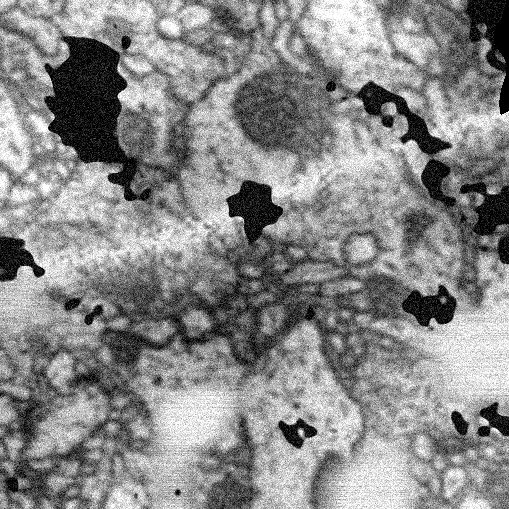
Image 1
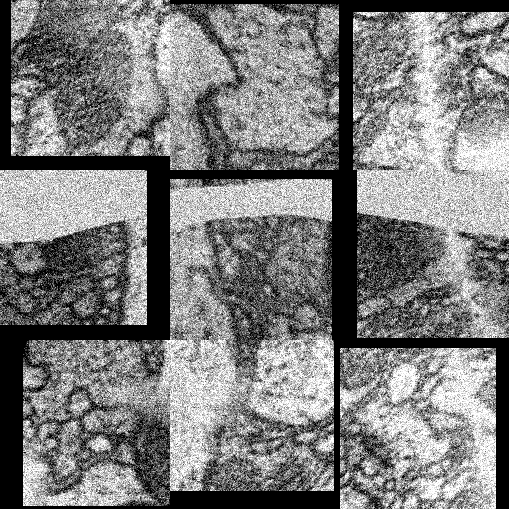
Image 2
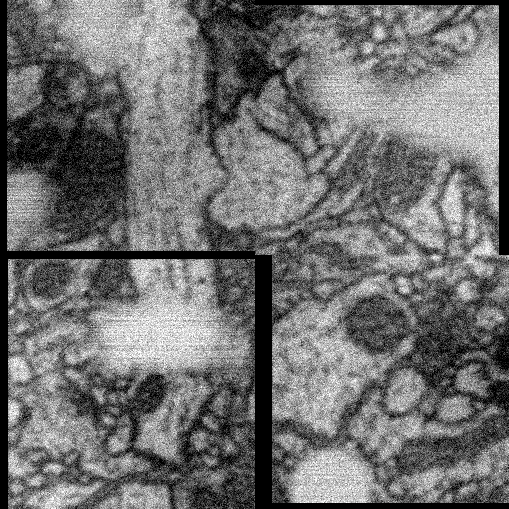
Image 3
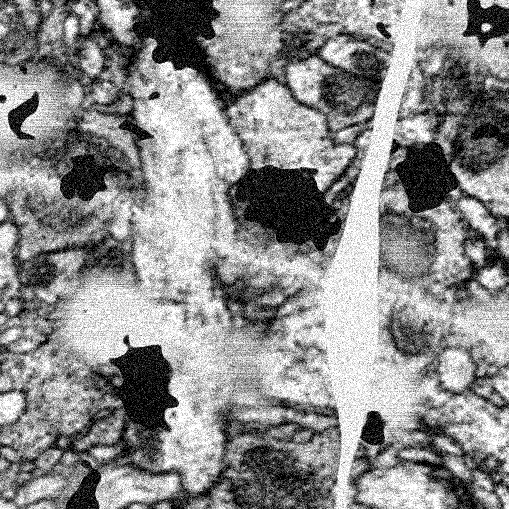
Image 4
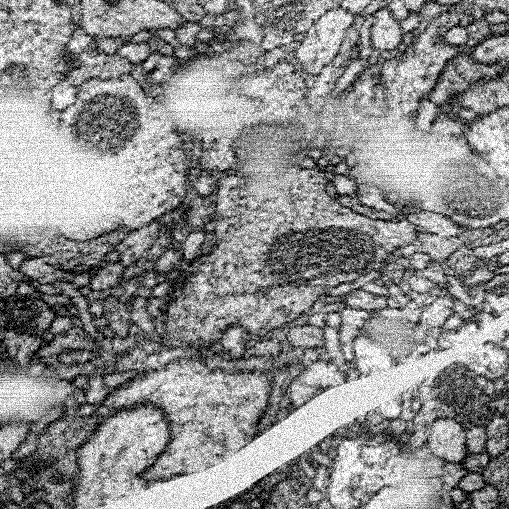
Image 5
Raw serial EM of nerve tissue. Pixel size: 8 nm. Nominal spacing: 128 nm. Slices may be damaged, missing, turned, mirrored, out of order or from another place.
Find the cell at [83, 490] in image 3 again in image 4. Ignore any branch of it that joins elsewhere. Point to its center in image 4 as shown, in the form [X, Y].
[46, 488]

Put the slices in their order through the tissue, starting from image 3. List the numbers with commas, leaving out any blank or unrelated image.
3, 4, 2, 1, 5

